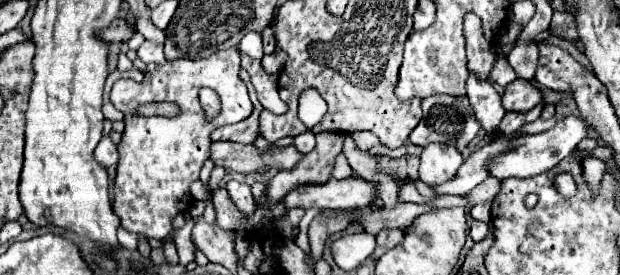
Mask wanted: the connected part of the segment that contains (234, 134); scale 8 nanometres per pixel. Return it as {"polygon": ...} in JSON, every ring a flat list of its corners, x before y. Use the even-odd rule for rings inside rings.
{"polygon":[[240,69,240,79,246,83,246,87,248,87,248,91,250,91,250,99,252,99,254,111,252,111,252,115,250,115,248,119,244,119,244,121,240,121,240,123,214,129,214,131,210,133,210,135,212,135,212,137,210,137,212,141,236,141,236,143,252,145,252,143,260,137,258,117,260,117,260,113,262,113,264,107,262,107,260,101,256,99,256,91,254,91,254,87,252,87,252,83,250,83,250,75,248,75,244,69]]}

